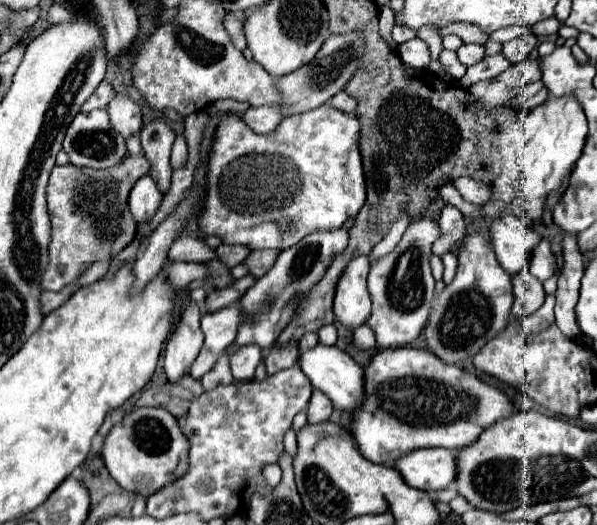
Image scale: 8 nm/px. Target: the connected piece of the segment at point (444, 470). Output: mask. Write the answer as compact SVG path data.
M418 449L400 457L394 467L410 487L426 493L450 487L458 475L454 449Z

